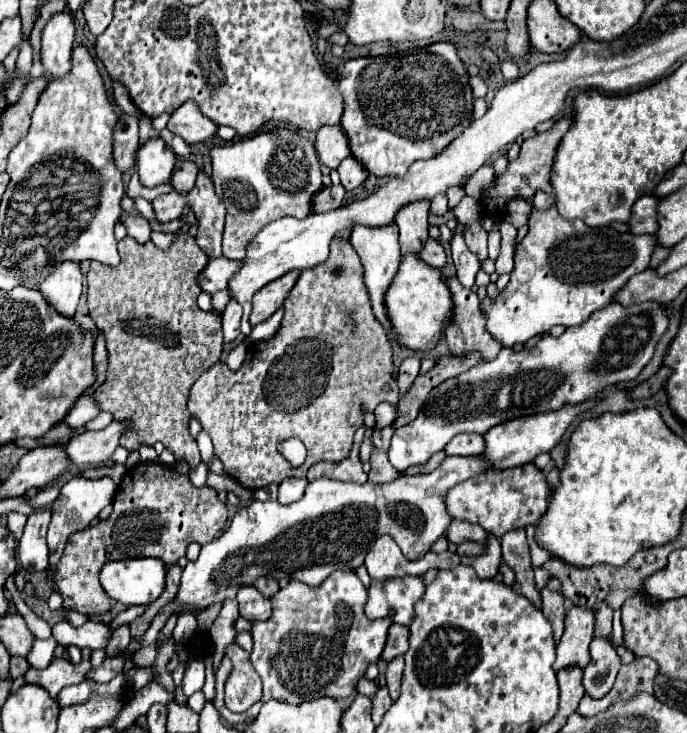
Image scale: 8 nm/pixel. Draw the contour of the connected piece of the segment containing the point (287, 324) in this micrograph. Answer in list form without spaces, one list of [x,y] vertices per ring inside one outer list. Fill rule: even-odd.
[[[333,237],[327,261],[301,271],[283,307],[285,315],[279,331],[271,339],[251,343],[239,371],[231,371],[225,363],[215,363],[191,387],[187,403],[189,413],[195,415],[201,427],[211,435],[215,455],[223,461],[227,473],[249,489],[281,483],[285,477],[305,477],[307,469],[317,461],[345,459],[351,451],[355,431],[363,427],[361,407],[375,411],[383,401],[399,401],[391,343],[387,331],[371,311],[369,293],[363,281],[363,265],[353,245],[349,245],[349,239]],[[289,437],[299,437],[307,447],[307,459],[301,467],[293,467],[277,451],[277,443]]]

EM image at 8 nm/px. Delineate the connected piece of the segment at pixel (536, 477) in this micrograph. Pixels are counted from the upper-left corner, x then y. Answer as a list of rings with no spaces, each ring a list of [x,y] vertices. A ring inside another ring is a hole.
[[[525,463],[521,467],[497,471],[497,473],[481,473],[463,481],[449,489],[445,497],[447,513],[453,519],[463,519],[475,525],[481,525],[485,531],[503,537],[503,533],[527,525],[535,525],[539,517],[547,511],[549,505],[549,485],[545,481],[545,473],[537,469],[533,463]]]

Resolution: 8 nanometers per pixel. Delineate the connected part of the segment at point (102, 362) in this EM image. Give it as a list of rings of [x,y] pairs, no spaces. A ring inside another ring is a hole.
[[[100,331],[98,332],[97,341],[94,345],[94,365],[96,381],[93,385],[91,385],[91,387],[87,387],[87,389],[83,391],[83,395],[91,395],[91,393],[96,391],[96,389],[105,381],[106,378],[108,353],[105,345],[105,337]]]

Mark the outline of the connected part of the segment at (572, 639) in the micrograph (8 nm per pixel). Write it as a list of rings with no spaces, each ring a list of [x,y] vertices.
[[[571,607],[565,613],[565,631],[557,643],[555,671],[569,665],[585,667],[589,663],[589,643],[593,641],[593,611]]]

